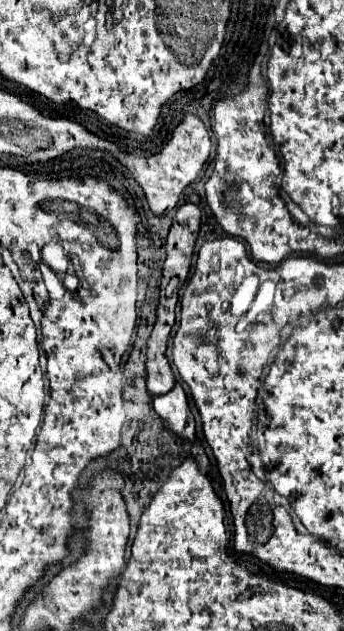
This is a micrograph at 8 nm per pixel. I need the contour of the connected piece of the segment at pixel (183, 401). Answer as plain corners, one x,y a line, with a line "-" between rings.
177,383
167,395
153,397
155,413
161,417
165,429
185,441
195,441
195,419
191,415
183,387

